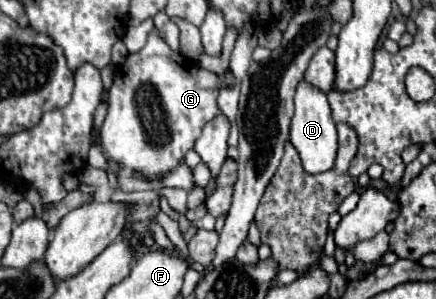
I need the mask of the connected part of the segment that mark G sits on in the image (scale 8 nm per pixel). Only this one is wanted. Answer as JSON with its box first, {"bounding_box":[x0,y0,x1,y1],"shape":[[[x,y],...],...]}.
{"bounding_box":[100,29,234,177],"shape":[[[152,29],[146,45],[138,53],[128,55],[128,59],[114,73],[114,83],[108,93],[108,113],[100,127],[102,153],[110,161],[116,161],[120,167],[132,169],[142,177],[158,177],[172,171],[192,149],[196,137],[200,135],[200,129],[214,117],[222,115],[216,99],[220,89],[230,85],[234,85],[232,71],[226,71],[222,77],[218,77],[216,73],[202,69],[184,55],[172,51],[158,35],[158,31]]]}

